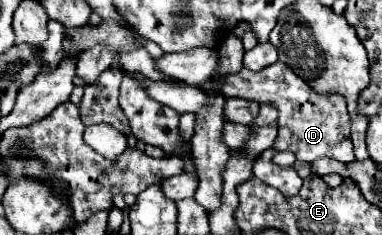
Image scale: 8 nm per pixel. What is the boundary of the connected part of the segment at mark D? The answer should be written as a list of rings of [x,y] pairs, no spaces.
[[[275,62],[261,72],[251,72],[247,68],[219,76],[217,80],[207,80],[201,84],[203,90],[215,90],[225,100],[245,98],[255,102],[271,102],[279,110],[279,136],[273,142],[271,150],[293,152],[301,162],[313,162],[317,158],[335,158],[339,162],[353,162],[353,144],[351,144],[351,114],[347,112],[345,98],[341,94],[317,94],[303,78],[291,72],[283,62]]]

